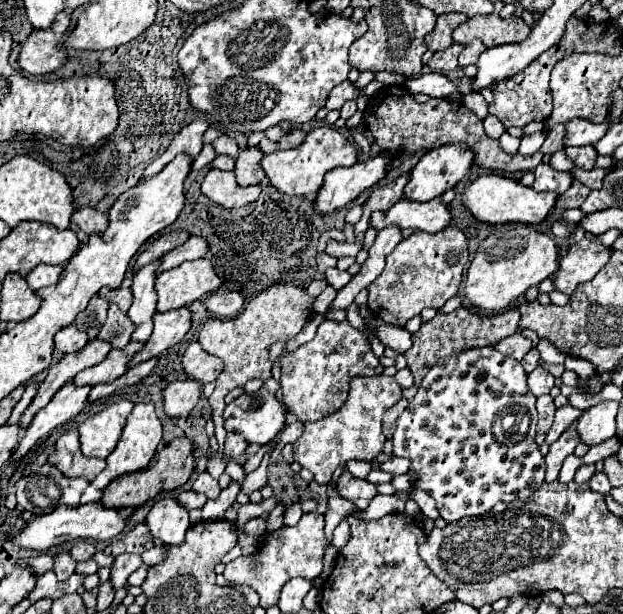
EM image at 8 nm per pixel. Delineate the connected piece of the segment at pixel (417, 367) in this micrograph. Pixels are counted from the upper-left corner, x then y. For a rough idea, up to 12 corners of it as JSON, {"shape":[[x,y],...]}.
{"shape":[[519,310],[437,314],[413,334],[407,368],[421,384],[437,360],[515,334]]}

